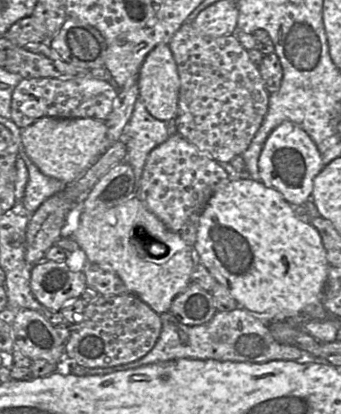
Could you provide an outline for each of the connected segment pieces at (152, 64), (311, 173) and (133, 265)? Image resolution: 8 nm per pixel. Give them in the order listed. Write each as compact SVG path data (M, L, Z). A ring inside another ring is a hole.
M159 44L147 54L137 76L137 85L139 97L154 118L175 119L180 79L168 44Z
M285 121L267 137L258 160L261 182L273 188L290 205L304 205L313 190L313 180L324 167L320 153L310 136L297 124Z
M136 195L105 212L82 212L81 210L79 228L71 237L85 252L89 262L109 266L122 279L128 293L139 297L159 315L168 312L174 298L189 286L194 264L199 261L196 259L194 248L177 233L169 230ZM150 239L165 245L167 252L155 250Z

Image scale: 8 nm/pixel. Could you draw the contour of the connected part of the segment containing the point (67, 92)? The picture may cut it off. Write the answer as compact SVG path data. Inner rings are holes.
M77 76L74 78L23 78L12 93L10 119L20 128L26 128L42 117L63 119L92 118L105 121L111 114L118 89L108 82L92 76Z

